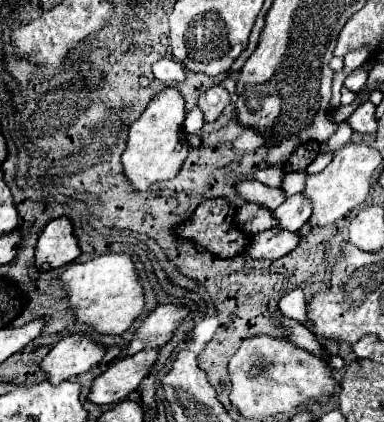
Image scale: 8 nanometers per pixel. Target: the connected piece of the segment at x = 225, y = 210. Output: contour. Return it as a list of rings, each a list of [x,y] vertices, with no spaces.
[[[206,199],[176,231],[180,237],[192,239],[200,251],[210,251],[218,257],[234,257],[242,253],[242,247],[250,243],[252,235],[234,231],[234,227],[230,227],[230,215],[234,215],[234,207],[228,199]]]

